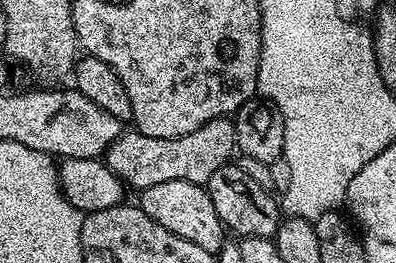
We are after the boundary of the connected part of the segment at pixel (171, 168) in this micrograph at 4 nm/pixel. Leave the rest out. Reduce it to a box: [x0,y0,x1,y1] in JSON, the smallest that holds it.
[103,117,237,191]

